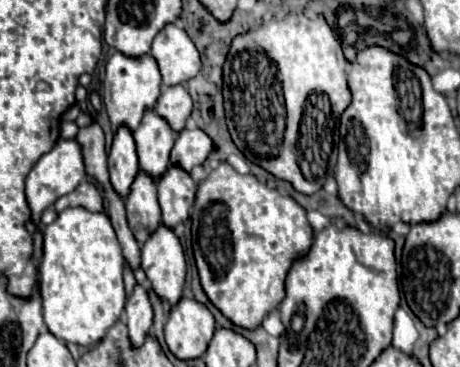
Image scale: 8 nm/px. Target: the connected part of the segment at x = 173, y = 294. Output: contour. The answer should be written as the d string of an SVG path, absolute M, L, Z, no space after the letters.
M161 224L143 244L141 260L141 268L147 274L153 292L169 306L175 306L175 302L183 296L187 264L181 242L173 230Z

